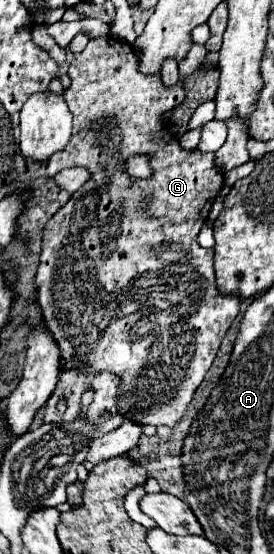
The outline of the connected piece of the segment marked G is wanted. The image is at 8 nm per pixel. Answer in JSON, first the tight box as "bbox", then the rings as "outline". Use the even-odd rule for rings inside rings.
{"bbox":[35,37,241,427],"outline":[[[97,37],[91,39],[87,43],[87,47],[71,57],[69,61],[69,77],[71,77],[71,87],[65,91],[65,101],[69,105],[69,111],[73,113],[73,137],[67,143],[67,147],[63,149],[63,153],[55,153],[55,157],[51,157],[51,165],[73,165],[73,167],[83,167],[89,169],[91,179],[71,195],[71,199],[49,219],[49,223],[43,229],[43,247],[41,247],[41,261],[39,261],[39,269],[35,275],[37,281],[37,299],[43,311],[43,319],[45,325],[49,327],[49,331],[55,335],[59,347],[61,347],[61,365],[63,367],[77,367],[83,371],[113,371],[117,373],[123,381],[121,381],[121,391],[119,391],[119,409],[133,421],[141,423],[141,425],[167,425],[167,427],[175,427],[187,405],[193,399],[195,389],[201,385],[201,381],[205,379],[217,349],[221,345],[221,339],[225,337],[227,329],[231,327],[231,323],[235,321],[237,313],[239,313],[239,305],[241,305],[241,297],[231,293],[231,295],[221,295],[217,289],[217,281],[215,281],[215,271],[213,271],[213,249],[205,249],[197,243],[197,233],[199,229],[205,225],[209,209],[217,197],[217,193],[221,191],[223,185],[223,173],[217,169],[215,165],[215,153],[201,153],[199,149],[193,151],[185,151],[179,141],[171,135],[169,127],[163,123],[161,115],[165,115],[165,111],[169,111],[169,107],[177,107],[183,101],[183,79],[187,79],[187,75],[191,75],[193,71],[197,71],[203,63],[207,55],[205,45],[193,43],[191,51],[187,51],[187,59],[179,61],[179,81],[171,87],[167,87],[161,81],[161,75],[143,75],[139,71],[139,59],[135,59],[135,51],[131,45],[115,39],[115,37]],[[131,155],[147,155],[149,157],[149,167],[153,169],[149,179],[133,179],[127,173],[125,167],[125,159],[129,159]]]}

